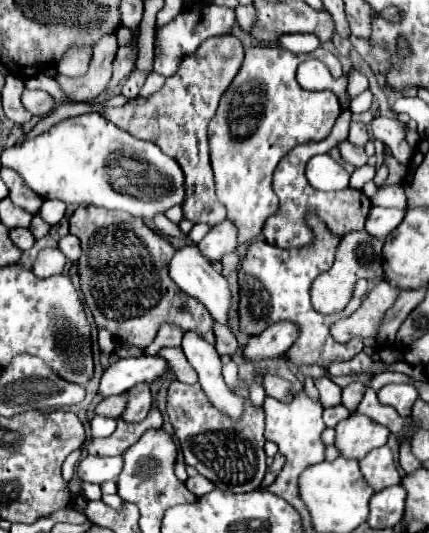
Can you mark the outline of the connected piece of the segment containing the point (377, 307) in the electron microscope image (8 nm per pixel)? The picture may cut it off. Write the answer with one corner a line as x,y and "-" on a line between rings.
382,280
374,286
374,290
362,300
362,306
350,316
332,326
332,336
336,342
348,342
354,336
360,338
376,338
378,326
390,306
394,306
400,288
394,288
390,282

